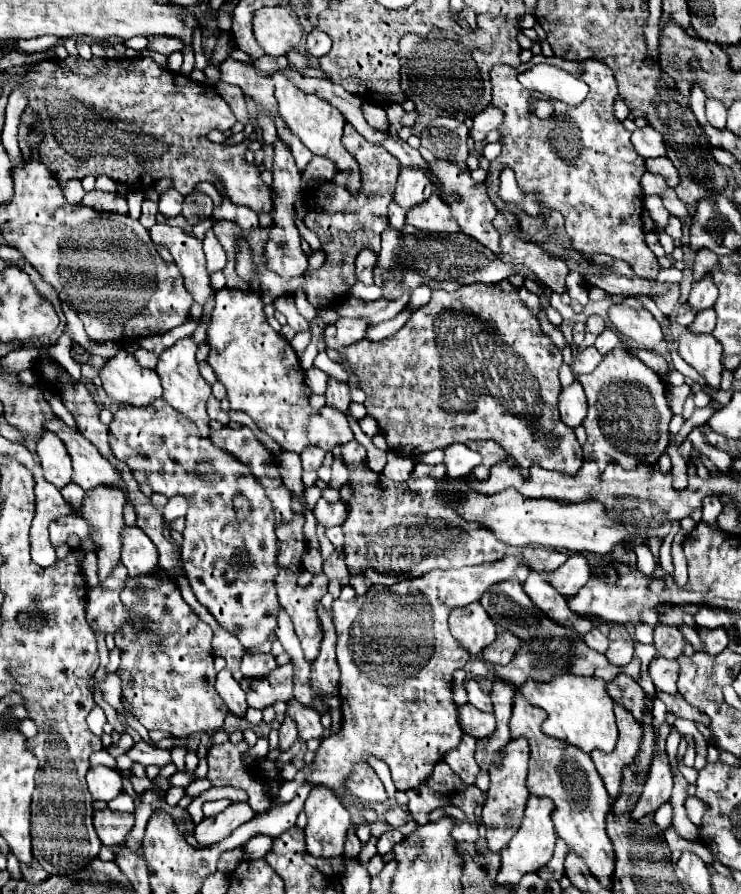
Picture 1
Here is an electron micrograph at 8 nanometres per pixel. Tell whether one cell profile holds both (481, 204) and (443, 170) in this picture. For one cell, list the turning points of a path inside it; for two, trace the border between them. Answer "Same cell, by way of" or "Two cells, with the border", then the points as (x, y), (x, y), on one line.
Same cell, by way of (465, 191)

